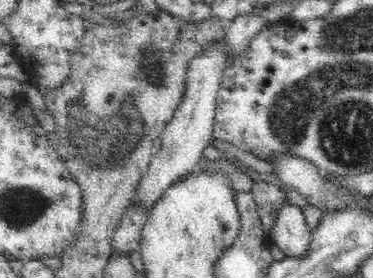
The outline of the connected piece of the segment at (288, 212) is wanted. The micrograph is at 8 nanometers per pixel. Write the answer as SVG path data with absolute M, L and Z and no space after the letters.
M286 201L276 209L270 237L284 254L299 255L308 246L311 229L305 221L303 207Z

